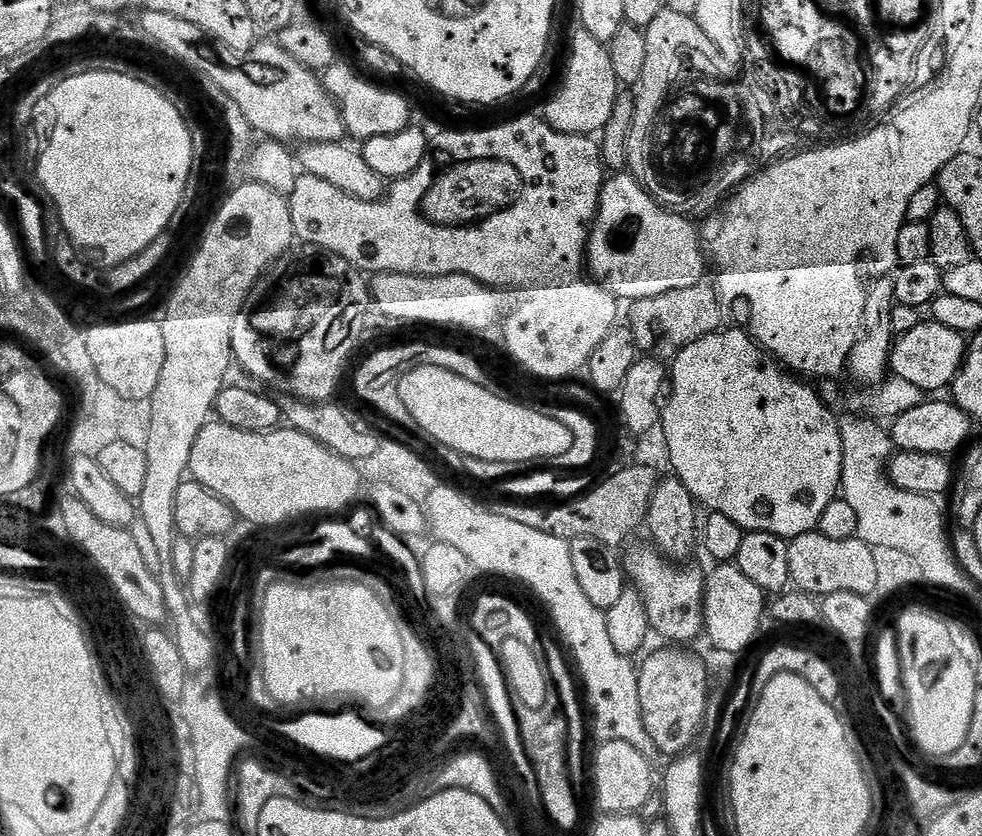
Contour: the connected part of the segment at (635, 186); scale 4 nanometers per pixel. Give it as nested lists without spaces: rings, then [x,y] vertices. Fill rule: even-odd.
[[[612,174],[604,181],[604,188],[600,191],[600,205],[596,211],[596,218],[592,221],[592,227],[588,233],[588,247],[586,249],[586,268],[591,279],[595,280],[601,287],[611,292],[613,296],[624,302],[641,300],[642,298],[654,298],[658,294],[666,294],[670,290],[686,290],[690,286],[701,283],[704,276],[704,256],[700,253],[700,240],[696,237],[696,228],[687,220],[687,215],[676,210],[669,210],[667,207],[656,203],[655,198],[638,183],[635,176],[631,174]]]

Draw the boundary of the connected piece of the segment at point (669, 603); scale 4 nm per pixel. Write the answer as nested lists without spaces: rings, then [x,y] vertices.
[[[655,547],[636,548],[626,556],[626,576],[637,592],[642,594],[642,602],[650,618],[650,626],[662,641],[676,646],[688,646],[691,640],[704,630],[704,581],[705,573],[683,572],[668,557]]]

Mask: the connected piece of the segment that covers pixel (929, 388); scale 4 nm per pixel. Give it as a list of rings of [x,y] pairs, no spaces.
[[[925,319],[910,334],[899,337],[892,345],[892,358],[890,361],[890,372],[895,379],[910,382],[912,388],[920,389],[924,394],[936,394],[939,388],[947,389],[956,375],[964,367],[964,357],[966,355],[966,338],[961,332],[949,330],[947,326],[942,326],[936,320]]]

